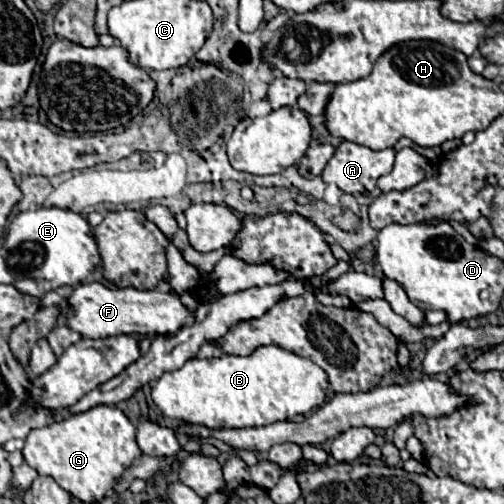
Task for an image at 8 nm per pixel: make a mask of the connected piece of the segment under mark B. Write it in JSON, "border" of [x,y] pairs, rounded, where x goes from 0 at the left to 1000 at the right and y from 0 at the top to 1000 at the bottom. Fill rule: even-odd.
{"border":[[[526,685],[502,696],[490,708],[470,704],[442,704],[427,712],[375,712],[359,732],[323,740],[304,764],[304,796],[319,812],[323,823],[363,835],[407,843],[415,851],[442,851],[442,847],[518,847],[550,835],[577,831],[593,819],[617,819],[621,812],[637,808],[649,788],[649,744],[645,736],[613,712],[601,712],[577,696],[565,696],[550,685]]]}

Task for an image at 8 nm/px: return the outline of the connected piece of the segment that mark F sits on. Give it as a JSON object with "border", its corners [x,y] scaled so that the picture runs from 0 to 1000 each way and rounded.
{"border":[[[169,562],[149,569],[133,589],[133,597],[137,597],[133,609],[137,649],[153,653],[153,661],[181,673],[208,673],[236,661],[335,665],[335,661],[351,661],[363,649],[383,645],[387,637],[387,625],[359,601],[351,581],[319,577],[319,573],[304,573],[304,577],[276,577],[264,569],[216,573],[200,562]]]}

